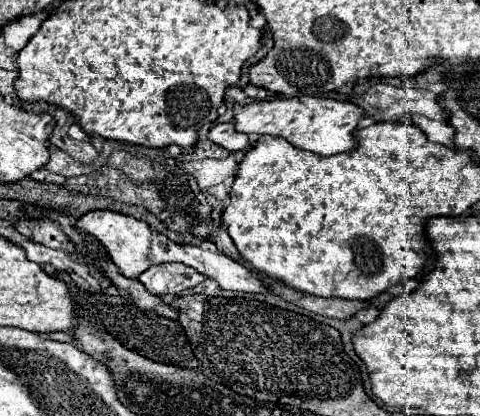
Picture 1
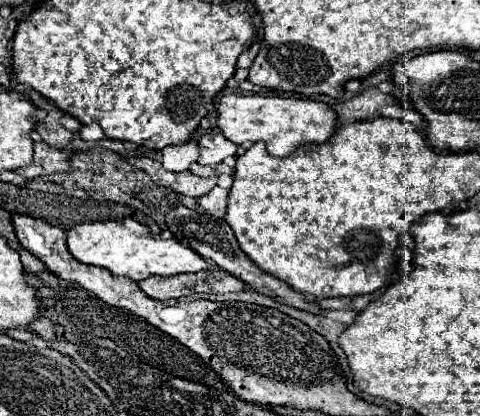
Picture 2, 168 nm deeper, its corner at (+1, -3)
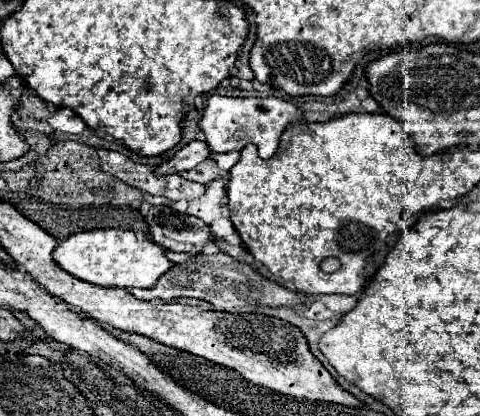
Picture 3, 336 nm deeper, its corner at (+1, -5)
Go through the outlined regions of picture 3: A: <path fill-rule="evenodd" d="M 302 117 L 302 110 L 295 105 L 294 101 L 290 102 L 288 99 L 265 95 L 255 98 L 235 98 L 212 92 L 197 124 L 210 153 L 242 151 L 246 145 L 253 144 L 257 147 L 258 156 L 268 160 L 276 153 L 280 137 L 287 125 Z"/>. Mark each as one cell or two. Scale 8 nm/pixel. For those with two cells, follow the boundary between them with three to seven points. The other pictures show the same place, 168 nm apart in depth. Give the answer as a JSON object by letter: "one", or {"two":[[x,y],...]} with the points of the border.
{"A":"one"}

